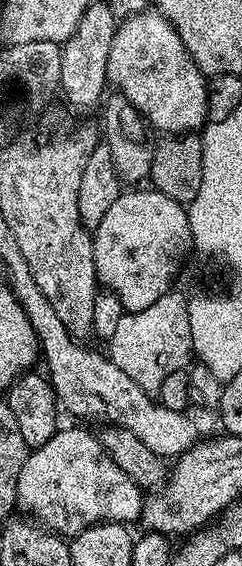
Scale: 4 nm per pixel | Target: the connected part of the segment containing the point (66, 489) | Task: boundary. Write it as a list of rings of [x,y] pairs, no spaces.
[[[61,427],[41,448],[33,448],[28,453],[26,462],[22,466],[22,474],[18,474],[16,487],[16,503],[25,508],[31,519],[39,522],[49,532],[58,536],[71,538],[77,536],[95,524],[122,524],[125,526],[139,521],[140,511],[144,509],[145,493],[133,482],[114,462],[114,458],[100,445],[100,437],[94,431],[87,432],[84,428]]]

